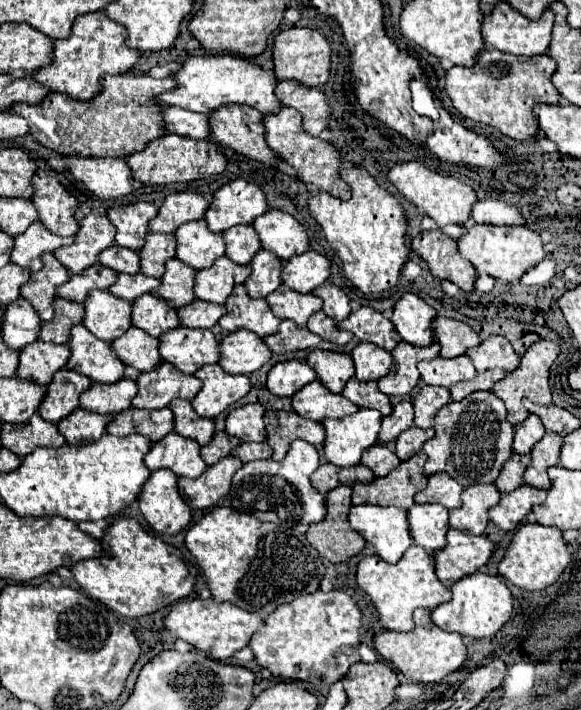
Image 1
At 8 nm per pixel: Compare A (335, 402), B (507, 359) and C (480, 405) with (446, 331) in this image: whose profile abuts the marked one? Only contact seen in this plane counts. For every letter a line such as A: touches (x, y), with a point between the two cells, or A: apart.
A: apart
B: touches (472, 347)
C: apart

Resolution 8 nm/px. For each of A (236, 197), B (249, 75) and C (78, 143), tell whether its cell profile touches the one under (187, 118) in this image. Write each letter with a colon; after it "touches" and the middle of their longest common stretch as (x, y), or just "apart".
A: apart
B: touches (185, 109)
C: touches (161, 119)

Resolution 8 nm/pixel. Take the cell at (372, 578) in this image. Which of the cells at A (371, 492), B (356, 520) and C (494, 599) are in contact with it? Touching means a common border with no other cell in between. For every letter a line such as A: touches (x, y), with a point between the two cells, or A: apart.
A: apart
B: touches (394, 562)
C: touches (445, 601)

